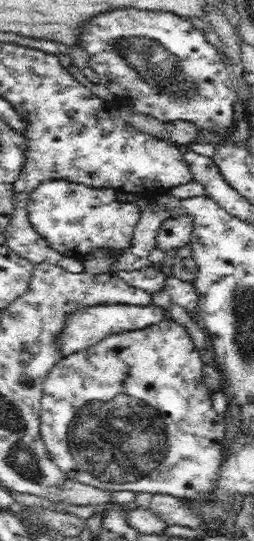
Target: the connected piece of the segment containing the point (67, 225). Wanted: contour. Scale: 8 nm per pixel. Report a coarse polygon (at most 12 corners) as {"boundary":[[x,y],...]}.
{"boundary":[[67,179],[29,195],[29,220],[73,259],[131,245],[141,218],[113,189]]}

